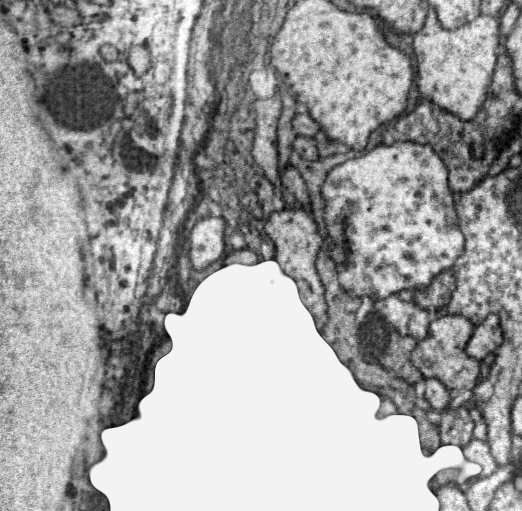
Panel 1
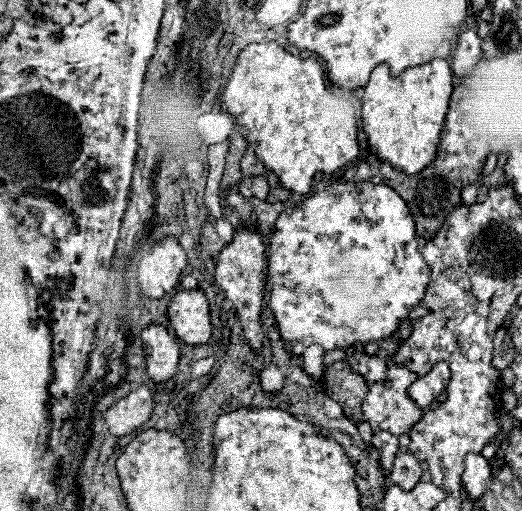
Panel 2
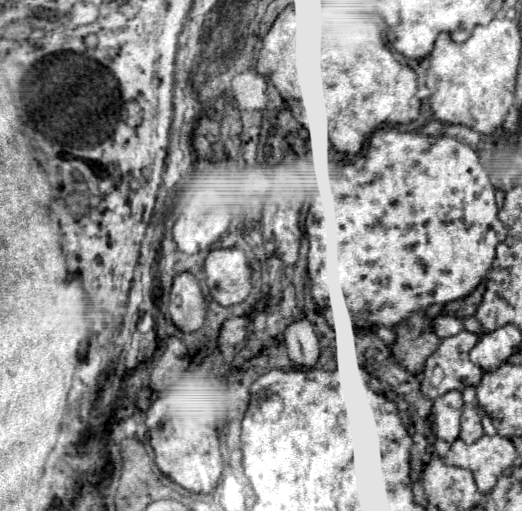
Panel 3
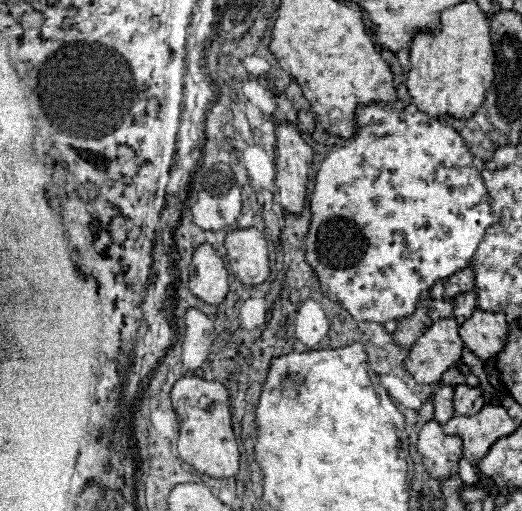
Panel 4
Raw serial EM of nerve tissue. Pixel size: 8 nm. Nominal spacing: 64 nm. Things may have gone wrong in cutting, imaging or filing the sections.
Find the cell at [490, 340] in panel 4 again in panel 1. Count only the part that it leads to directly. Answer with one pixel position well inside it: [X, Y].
[487, 336]

